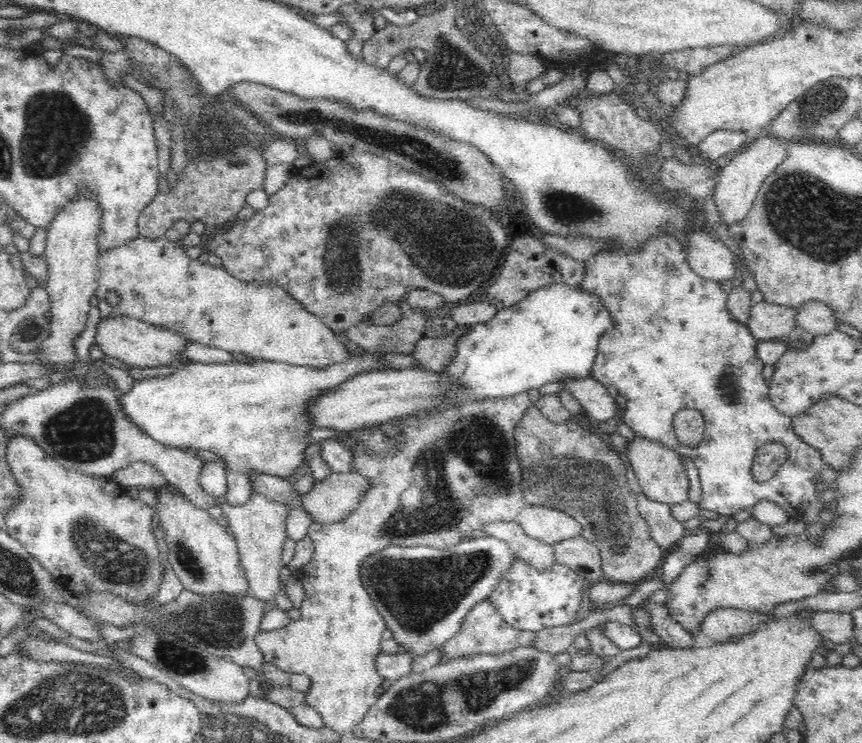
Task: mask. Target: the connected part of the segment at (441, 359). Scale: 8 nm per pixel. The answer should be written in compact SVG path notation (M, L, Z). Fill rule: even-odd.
M456 327L454 332L447 337L423 336L415 344L413 350L416 367L430 372L441 372L454 358L457 340L463 332L464 330Z

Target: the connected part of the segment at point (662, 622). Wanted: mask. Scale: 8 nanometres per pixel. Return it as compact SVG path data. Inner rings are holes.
M646 604L646 610L651 615L653 631L668 648L694 648L696 640L676 620L670 616L665 604Z

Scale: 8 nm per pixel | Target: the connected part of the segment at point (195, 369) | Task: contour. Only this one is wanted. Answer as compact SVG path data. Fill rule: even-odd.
M349 344L351 349L346 362L330 364L324 368L312 366L296 366L287 362L272 362L270 360L256 360L255 363L200 363L188 361L184 368L170 376L156 376L156 378L142 378L135 381L127 392L120 392L122 410L139 430L151 436L156 442L166 446L173 446L187 450L195 448L209 450L222 457L229 470L227 471L228 491L227 504L242 506L242 474L249 474L252 470L259 473L276 475L290 479L290 476L304 464L302 453L310 445L306 434L312 428L311 418L307 414L309 404L326 389L334 388L355 377L362 371L378 371L379 360L386 354L368 354L362 348Z

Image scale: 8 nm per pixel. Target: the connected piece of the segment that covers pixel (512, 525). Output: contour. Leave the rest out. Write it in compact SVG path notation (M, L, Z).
M517 521L491 523L485 527L484 532L490 537L508 543L509 548L522 561L540 573L552 571L557 562L553 546L532 539Z

